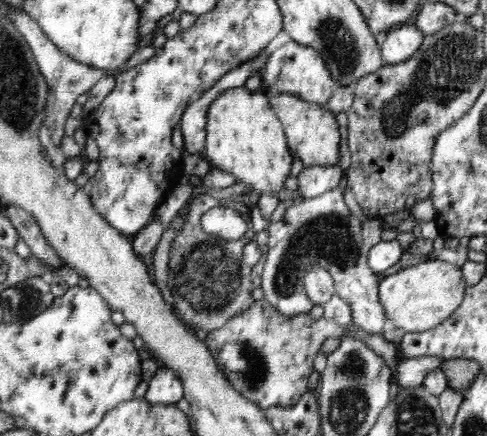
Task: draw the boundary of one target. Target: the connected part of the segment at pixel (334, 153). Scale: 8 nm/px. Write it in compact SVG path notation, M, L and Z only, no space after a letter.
M292 94L269 95L270 105L282 123L288 146L303 165L336 166L340 162L340 130L332 111L323 105L306 102Z

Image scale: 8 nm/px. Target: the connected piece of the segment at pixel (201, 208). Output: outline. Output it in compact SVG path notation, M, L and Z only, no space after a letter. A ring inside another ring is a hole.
M208 193L193 199L185 215L185 226L177 233L169 251L168 284L174 297L172 308L183 322L194 324L199 330L210 333L219 330L230 318L242 314L254 304L252 290L255 286L251 280L251 268L243 264L243 249L248 242L255 240L255 232L251 224L251 212L248 207L240 202L227 201L213 198ZM226 205L240 212L248 226L248 231L239 240L226 241L204 232L202 229L202 216L216 208Z

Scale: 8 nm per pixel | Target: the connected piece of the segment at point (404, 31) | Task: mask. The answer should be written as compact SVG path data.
M414 26L395 27L383 33L380 42L381 59L386 65L408 60L420 48L425 34Z

